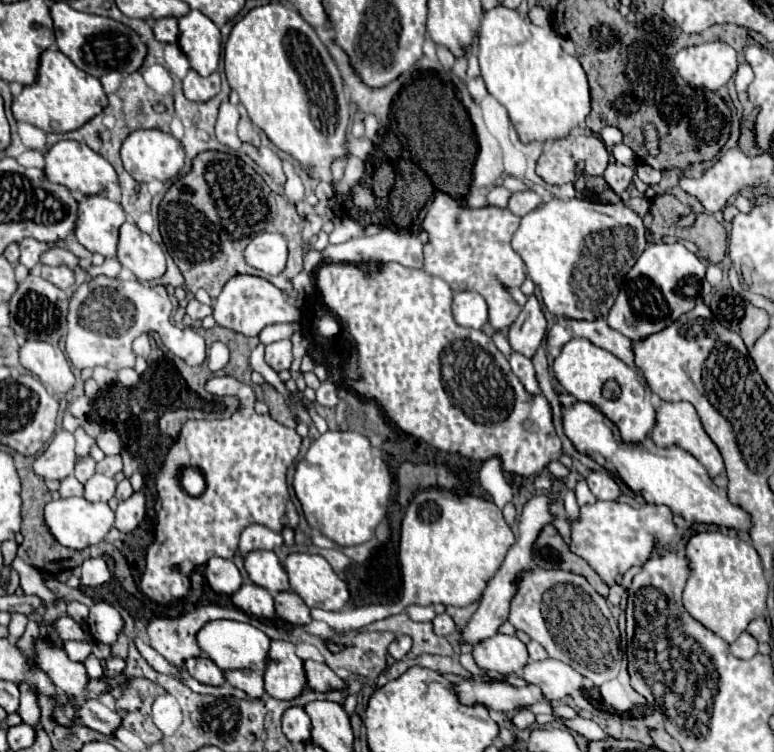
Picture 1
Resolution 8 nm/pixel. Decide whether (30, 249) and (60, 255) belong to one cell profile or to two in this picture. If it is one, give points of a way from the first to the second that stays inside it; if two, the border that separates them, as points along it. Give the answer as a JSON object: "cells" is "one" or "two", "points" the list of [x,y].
{"cells":"two","points":[[39,266],[42,254],[45,254],[50,249],[50,245]]}

